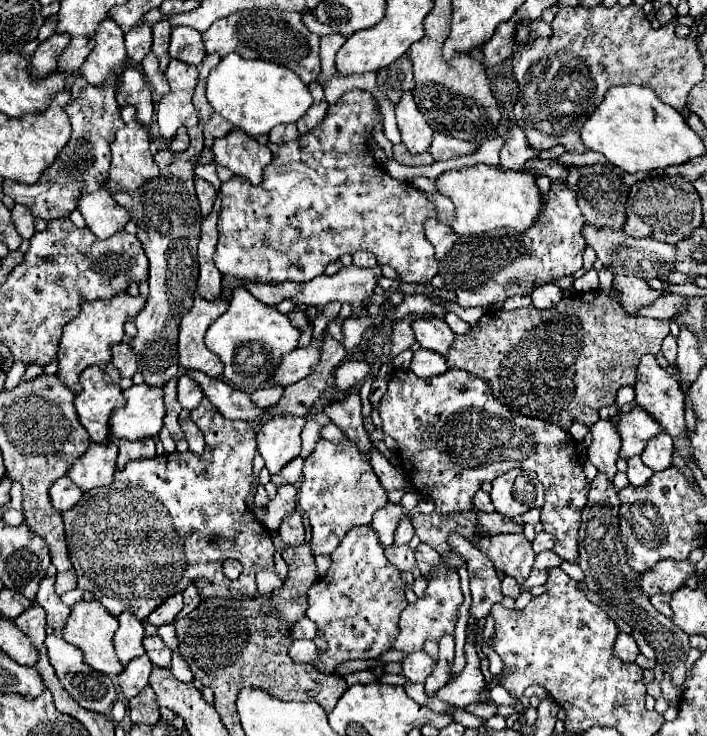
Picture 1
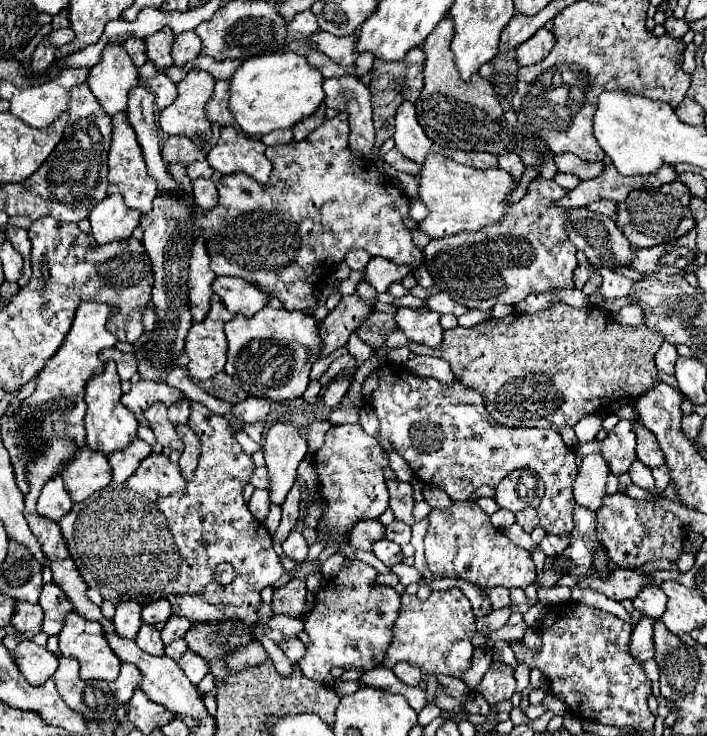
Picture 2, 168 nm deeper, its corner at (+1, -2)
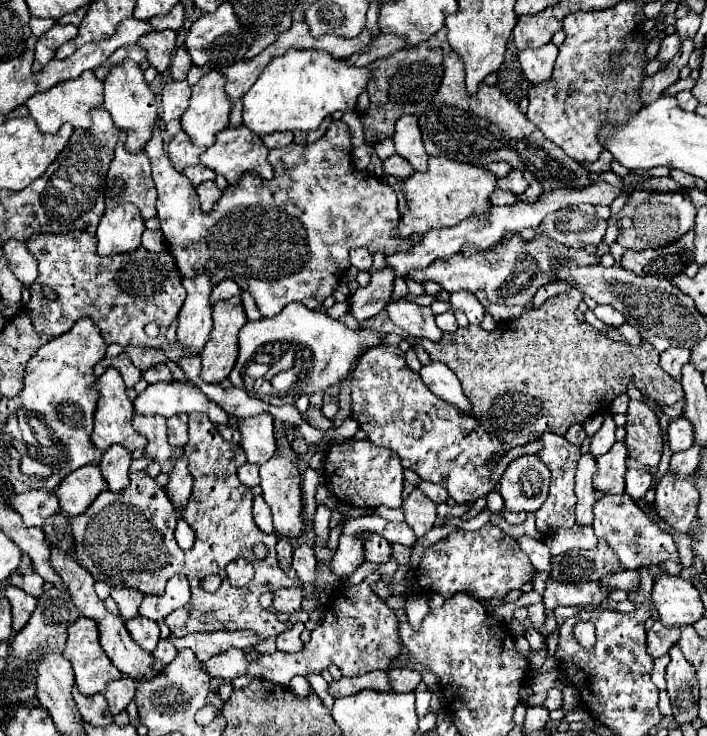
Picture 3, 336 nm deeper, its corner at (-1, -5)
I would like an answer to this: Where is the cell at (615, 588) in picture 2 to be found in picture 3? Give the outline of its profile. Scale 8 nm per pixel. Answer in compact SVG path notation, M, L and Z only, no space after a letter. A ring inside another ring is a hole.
M547 581L547 589L543 593L545 611L553 611L559 605L599 605L607 601L615 589L605 587L601 581L587 583L559 583Z

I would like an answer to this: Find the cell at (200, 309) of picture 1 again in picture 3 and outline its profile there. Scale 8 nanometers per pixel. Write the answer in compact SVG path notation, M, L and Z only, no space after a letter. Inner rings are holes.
M241 297L217 301L213 305L213 331L211 339L201 351L203 369L201 379L207 383L219 383L225 379L237 359L237 333L245 325L247 317L241 305Z

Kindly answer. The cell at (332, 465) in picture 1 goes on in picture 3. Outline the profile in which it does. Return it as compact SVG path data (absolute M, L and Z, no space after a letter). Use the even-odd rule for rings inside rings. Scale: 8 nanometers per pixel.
M343 439L329 447L323 477L329 479L329 485L335 493L343 493L341 499L353 507L399 507L401 505L401 491L403 491L403 467L401 459L385 449L373 445L369 439Z

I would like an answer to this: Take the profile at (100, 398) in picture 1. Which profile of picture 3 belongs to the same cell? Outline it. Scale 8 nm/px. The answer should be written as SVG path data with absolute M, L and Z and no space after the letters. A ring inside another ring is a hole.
M109 367L99 379L97 379L97 389L99 389L99 401L97 401L97 409L95 409L95 429L91 435L91 441L97 449L107 451L111 445L123 445L129 451L137 451L137 449L145 449L145 437L141 433L137 433L131 425L133 419L133 403L125 393L125 385L121 379L121 373L113 367Z

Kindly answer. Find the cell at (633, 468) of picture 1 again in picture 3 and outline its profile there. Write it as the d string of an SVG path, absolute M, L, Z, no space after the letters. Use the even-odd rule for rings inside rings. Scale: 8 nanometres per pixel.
M629 469L625 475L625 493L631 495L633 499L641 499L647 489L651 487L651 473L647 471L639 471L639 469Z

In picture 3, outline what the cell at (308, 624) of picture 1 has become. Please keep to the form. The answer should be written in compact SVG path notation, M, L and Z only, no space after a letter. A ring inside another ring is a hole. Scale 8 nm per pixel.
M219 631L219 633L191 633L187 637L169 637L177 645L177 649L189 647L199 661L207 661L213 655L219 655L231 647L249 651L251 647L259 645L259 635L255 631Z

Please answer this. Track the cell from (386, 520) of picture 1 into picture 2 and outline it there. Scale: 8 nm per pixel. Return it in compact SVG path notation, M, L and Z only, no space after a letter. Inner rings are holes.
M363 520L349 532L349 544L355 550L371 552L371 546L377 538L383 538L383 524L377 520Z

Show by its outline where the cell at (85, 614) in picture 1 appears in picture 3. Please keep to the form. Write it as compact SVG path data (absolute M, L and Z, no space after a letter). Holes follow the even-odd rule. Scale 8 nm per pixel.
M79 617L77 621L73 621L67 629L69 637L65 643L65 651L63 655L71 661L73 671L75 671L75 683L79 687L81 693L85 695L95 695L95 693L103 693L107 689L107 685L115 679L121 679L121 673L113 667L111 659L105 655L105 651L99 645L99 633L97 633L97 623L93 619L87 617Z

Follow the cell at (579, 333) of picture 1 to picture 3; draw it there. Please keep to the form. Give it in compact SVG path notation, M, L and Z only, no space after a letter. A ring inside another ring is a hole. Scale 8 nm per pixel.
M571 289L563 295L547 299L541 307L523 313L519 319L499 323L491 333L481 325L459 327L455 333L445 333L439 343L427 339L413 339L423 345L427 355L435 361L441 361L451 367L463 385L463 393L471 401L471 411L477 421L489 433L495 433L505 449L525 445L539 437L539 433L553 431L563 435L573 423L585 423L595 413L605 413L615 397L627 391L629 383L635 383L637 389L659 405L673 405L683 397L681 383L671 379L659 367L659 351L641 339L639 345L625 341L613 341L603 331L597 331L587 321L575 317L579 305L579 289Z

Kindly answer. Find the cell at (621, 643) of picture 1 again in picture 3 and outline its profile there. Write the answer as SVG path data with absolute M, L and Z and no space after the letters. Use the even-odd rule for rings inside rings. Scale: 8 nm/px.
M659 619L653 623L653 627L647 631L647 653L657 659L657 657L663 657L667 655L669 647L673 643L677 643L679 639L679 629L675 627L665 627Z

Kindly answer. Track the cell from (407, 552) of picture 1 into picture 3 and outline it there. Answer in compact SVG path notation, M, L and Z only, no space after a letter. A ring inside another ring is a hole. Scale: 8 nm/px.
M363 533L365 537L365 559L371 563L387 563L393 559L393 549L389 541L375 533Z

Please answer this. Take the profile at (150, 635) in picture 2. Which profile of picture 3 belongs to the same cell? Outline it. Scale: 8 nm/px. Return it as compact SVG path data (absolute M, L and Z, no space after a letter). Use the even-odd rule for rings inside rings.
M135 617L131 621L127 621L127 629L131 633L131 637L135 639L137 645L141 645L145 651L153 651L159 643L159 627L157 623L145 619L145 617Z

